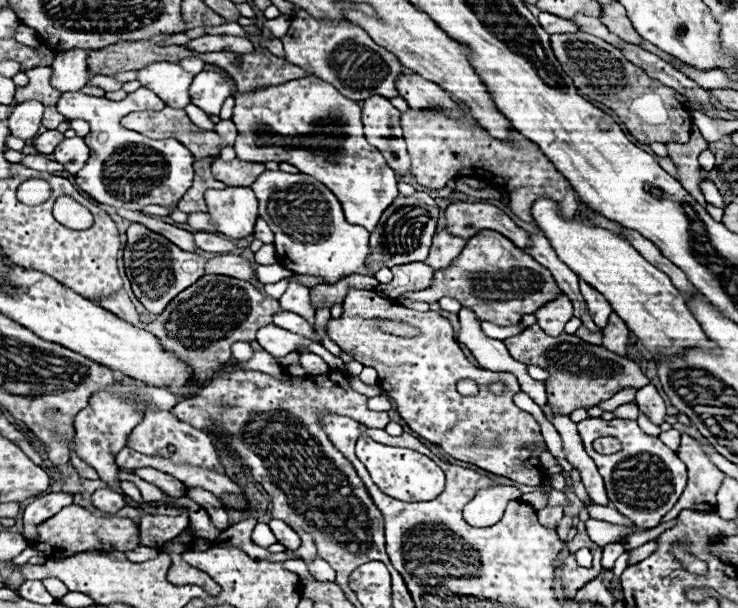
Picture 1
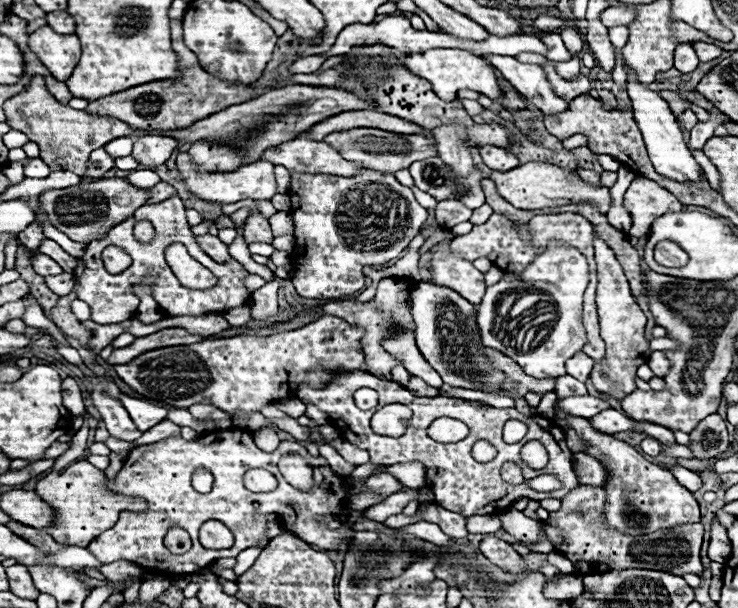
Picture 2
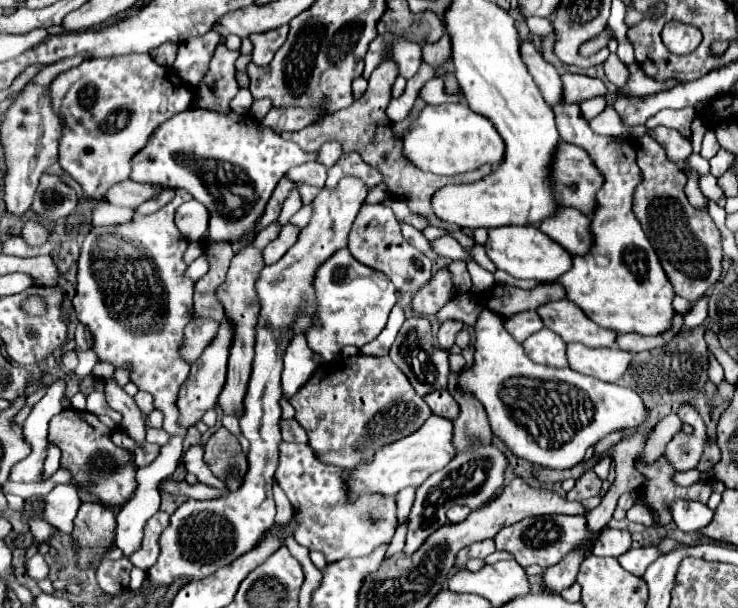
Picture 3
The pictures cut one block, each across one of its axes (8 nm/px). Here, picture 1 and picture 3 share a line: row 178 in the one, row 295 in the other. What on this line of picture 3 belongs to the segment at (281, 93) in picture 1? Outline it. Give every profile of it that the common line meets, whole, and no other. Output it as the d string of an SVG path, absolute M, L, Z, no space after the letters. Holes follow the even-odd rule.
M348 248L336 252L330 260L326 260L320 266L320 270L316 272L314 288L318 298L318 318L314 326L308 330L306 340L308 346L324 362L332 362L338 358L342 348L348 344L360 348L372 342L376 338L376 332L384 330L388 314L398 300L396 288L394 284L390 284L390 278L354 260Z

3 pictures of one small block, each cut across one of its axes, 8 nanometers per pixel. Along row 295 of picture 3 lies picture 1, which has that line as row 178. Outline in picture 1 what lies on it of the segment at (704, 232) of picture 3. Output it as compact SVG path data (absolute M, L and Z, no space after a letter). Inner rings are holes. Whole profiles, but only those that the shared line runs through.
M694 128L690 142L686 142L686 144L668 142L666 148L668 148L668 156L672 158L672 162L674 162L676 170L678 170L678 182L690 192L690 196L700 206L706 208L706 200L704 200L702 190L700 190L700 182L704 178L700 174L702 168L698 164L698 154L708 148L708 142L702 138L702 134L698 132L698 128Z

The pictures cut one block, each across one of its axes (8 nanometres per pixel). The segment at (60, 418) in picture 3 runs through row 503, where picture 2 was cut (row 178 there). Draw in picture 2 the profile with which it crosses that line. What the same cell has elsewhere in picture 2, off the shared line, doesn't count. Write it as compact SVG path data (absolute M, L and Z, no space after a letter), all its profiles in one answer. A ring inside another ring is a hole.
M100 178L92 182L80 182L70 188L48 190L40 196L40 210L46 212L48 222L64 232L74 242L90 244L92 240L104 238L112 226L130 218L136 208L146 204L150 192L146 188L136 188L124 178Z

